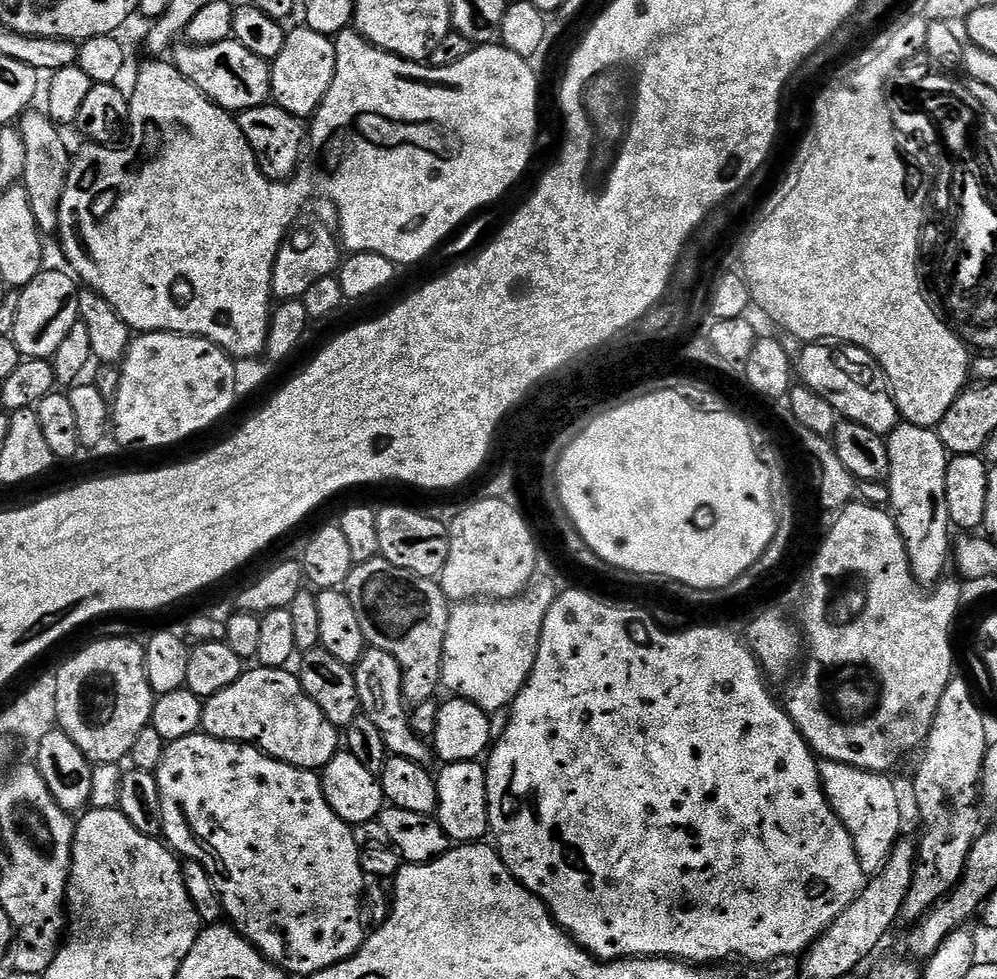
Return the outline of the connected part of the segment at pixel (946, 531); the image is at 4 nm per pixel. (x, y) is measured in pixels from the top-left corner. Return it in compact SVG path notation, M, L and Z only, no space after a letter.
M901 423L887 438L891 460L889 505L907 548L915 580L925 588L935 587L944 577L952 554L952 523L946 501L946 466L950 454L935 429Z

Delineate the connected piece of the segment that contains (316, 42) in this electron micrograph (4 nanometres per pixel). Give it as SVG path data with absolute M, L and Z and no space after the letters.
M306 26L299 27L288 32L286 46L282 46L282 54L278 54L278 58L271 61L271 99L276 107L286 110L292 116L311 118L323 105L330 90L330 82L334 82L336 42L333 37L318 34L318 30L310 30Z

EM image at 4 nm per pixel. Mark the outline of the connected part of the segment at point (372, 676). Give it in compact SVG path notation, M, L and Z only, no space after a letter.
M369 647L360 661L354 665L354 671L356 694L360 697L363 715L372 719L374 726L378 726L378 730L382 730L382 738L386 742L389 753L412 760L416 764L427 765L430 748L412 728L410 708L402 694L402 669L396 659L386 654L386 650Z

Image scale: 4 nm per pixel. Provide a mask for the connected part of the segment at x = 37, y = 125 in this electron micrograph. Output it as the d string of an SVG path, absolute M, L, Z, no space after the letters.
M38 108L28 109L18 121L18 131L26 146L22 186L27 191L27 197L30 198L30 210L34 210L34 222L40 228L41 233L55 233L58 228L56 212L60 208L62 190L65 188L69 174L71 151L68 152L62 140L59 125L41 109L40 111Z

